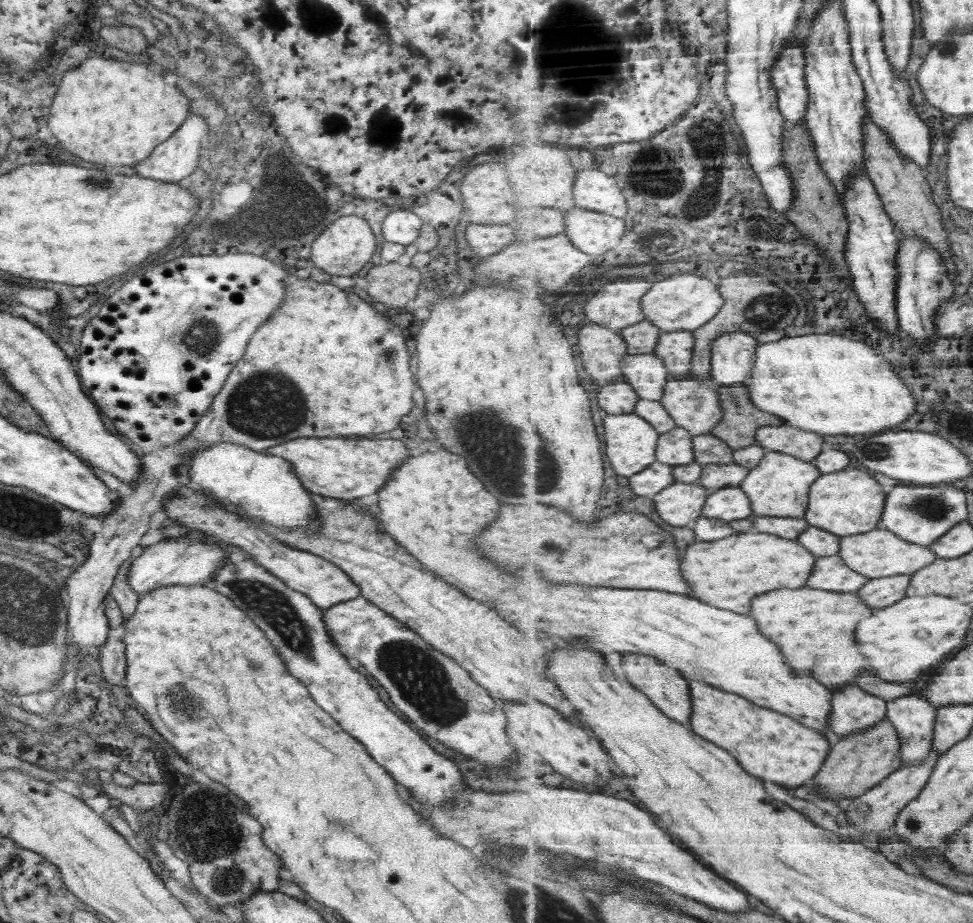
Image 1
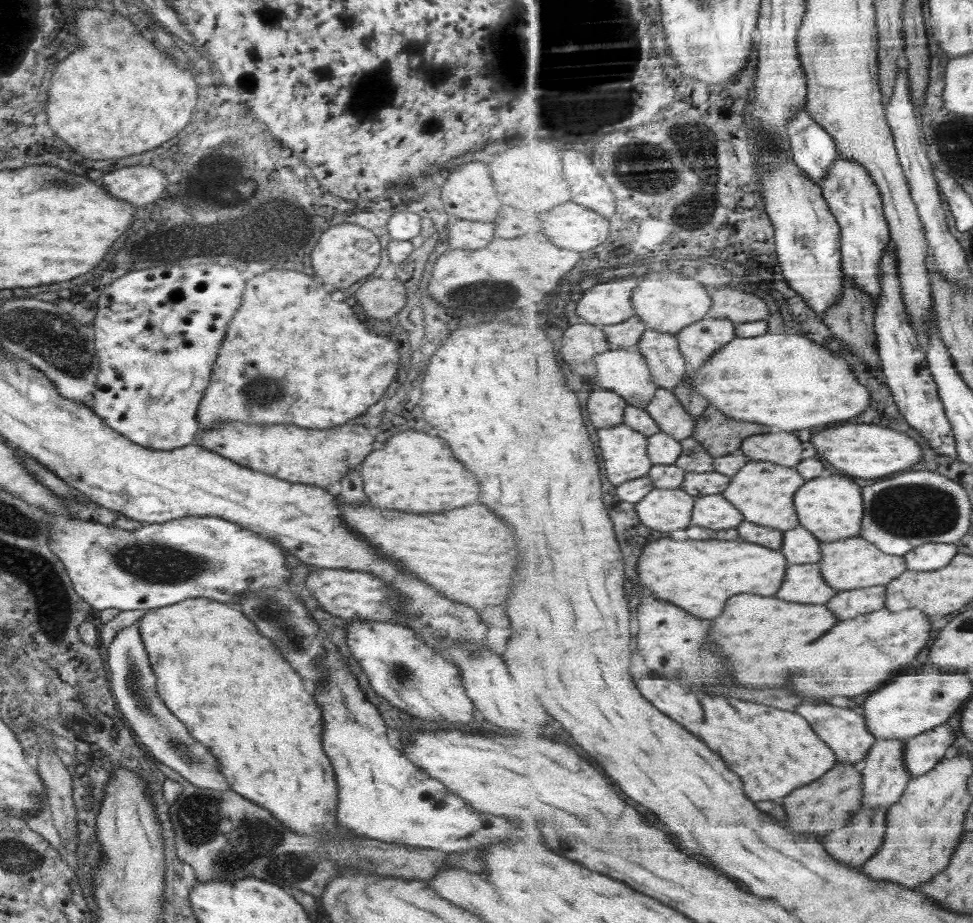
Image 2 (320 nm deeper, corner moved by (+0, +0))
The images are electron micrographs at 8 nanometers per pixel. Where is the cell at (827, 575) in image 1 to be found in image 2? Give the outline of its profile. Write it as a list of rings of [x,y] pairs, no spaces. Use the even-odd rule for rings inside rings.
[[[821,563],[797,564],[788,567],[784,586],[776,596],[802,604],[828,604],[839,592],[825,580]]]

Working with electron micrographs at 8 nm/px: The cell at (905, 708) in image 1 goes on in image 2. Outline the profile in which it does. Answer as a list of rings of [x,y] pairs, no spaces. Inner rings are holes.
[[[882,738],[872,747],[871,754],[866,759],[866,766],[863,769],[864,784],[864,807],[869,808],[891,808],[903,798],[908,786],[914,778],[907,769],[905,754],[909,739]]]

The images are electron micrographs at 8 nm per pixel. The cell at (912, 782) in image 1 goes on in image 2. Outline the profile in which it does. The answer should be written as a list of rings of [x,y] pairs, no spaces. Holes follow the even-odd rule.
[[[864,807],[848,826],[824,838],[828,852],[852,868],[865,865],[885,843],[889,810]]]

